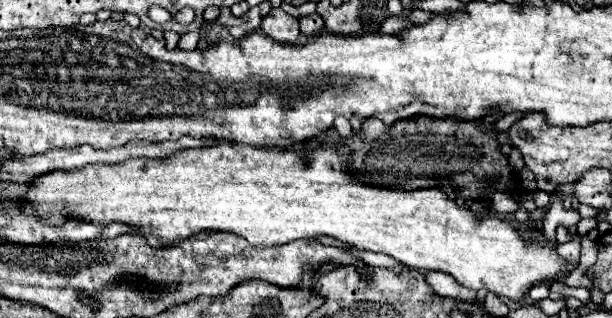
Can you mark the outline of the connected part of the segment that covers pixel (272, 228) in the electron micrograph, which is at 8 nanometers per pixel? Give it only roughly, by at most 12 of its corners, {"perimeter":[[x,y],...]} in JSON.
{"perimeter":[[220,142],[56,170],[50,224],[280,246],[334,236],[510,300],[574,270],[348,148]]}

